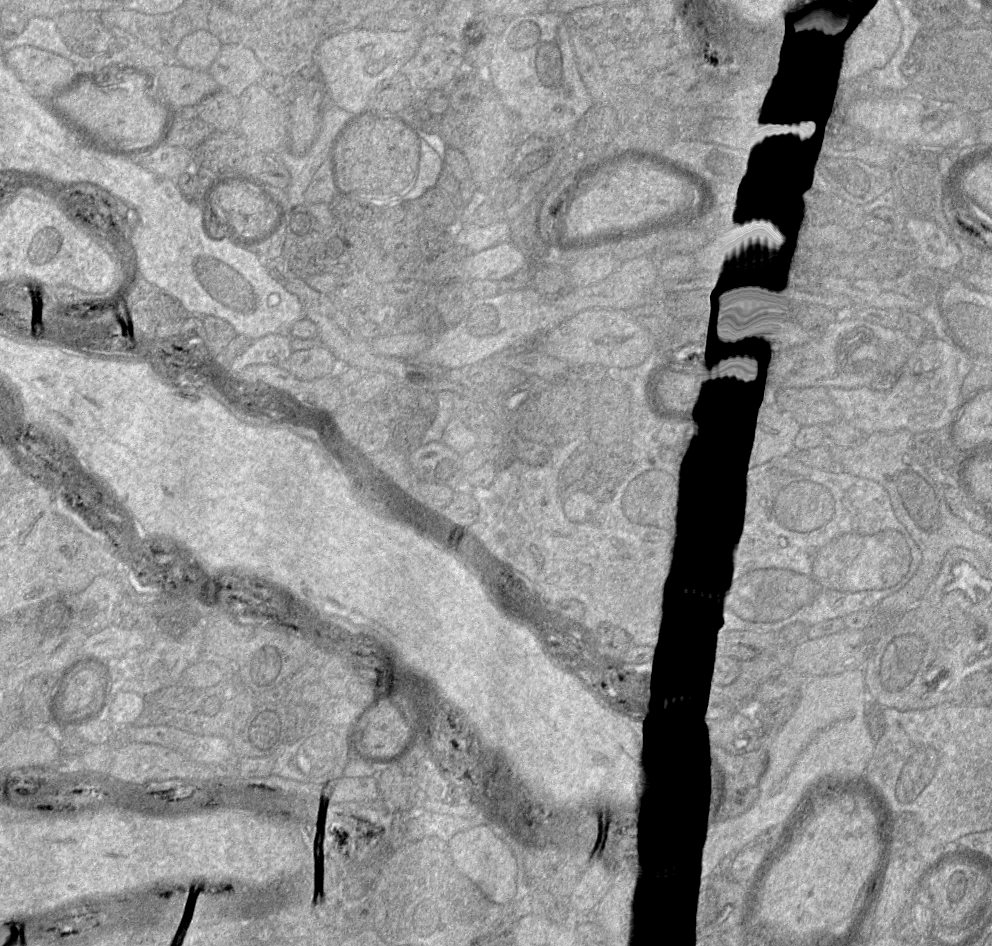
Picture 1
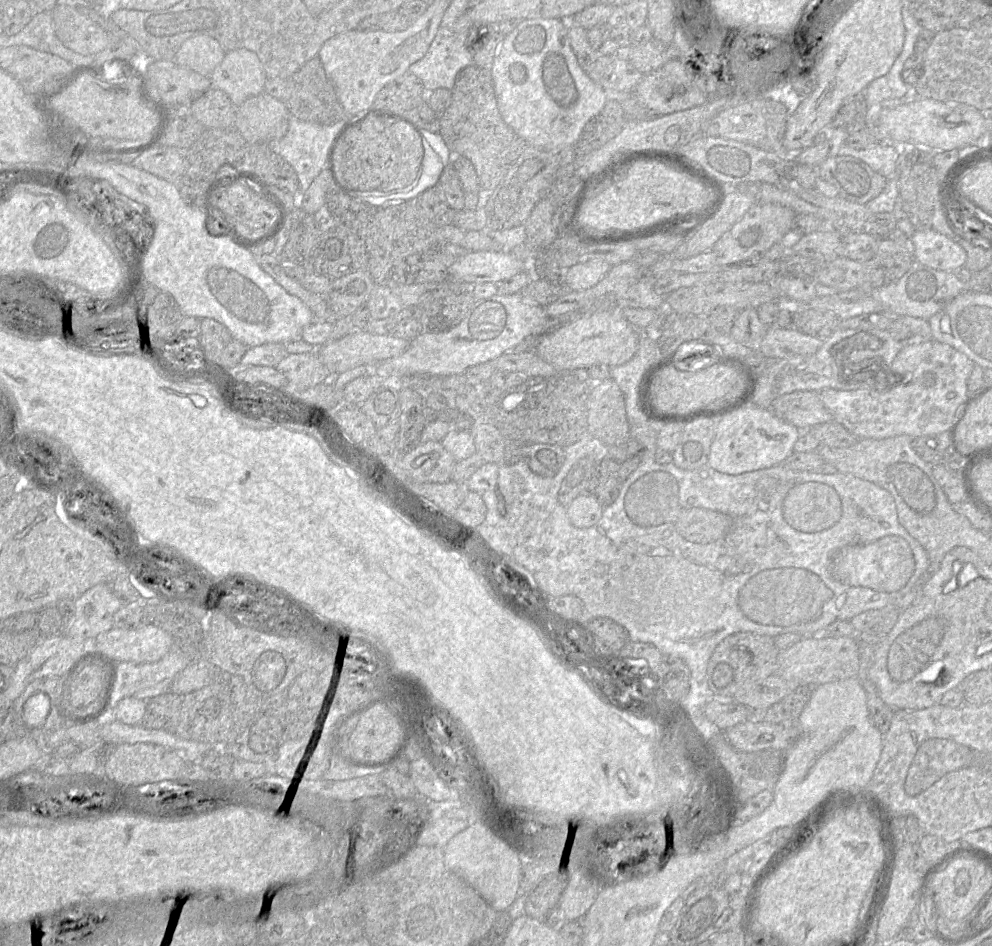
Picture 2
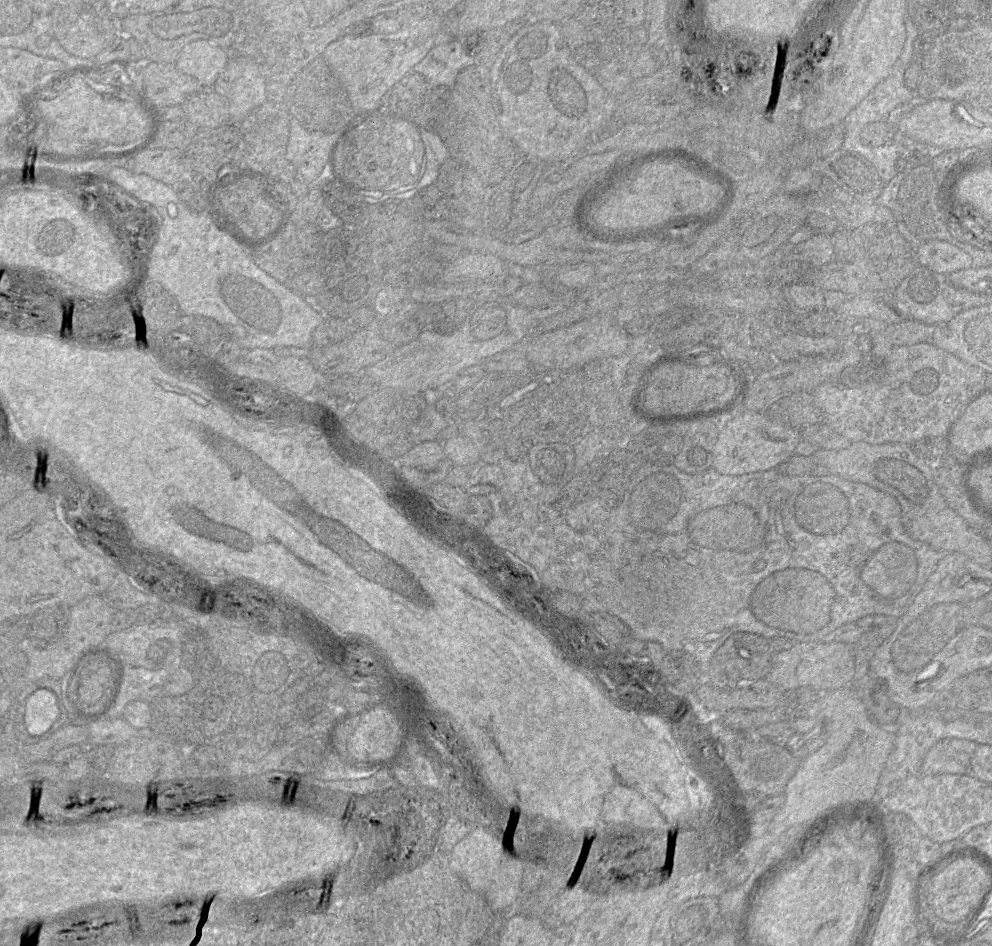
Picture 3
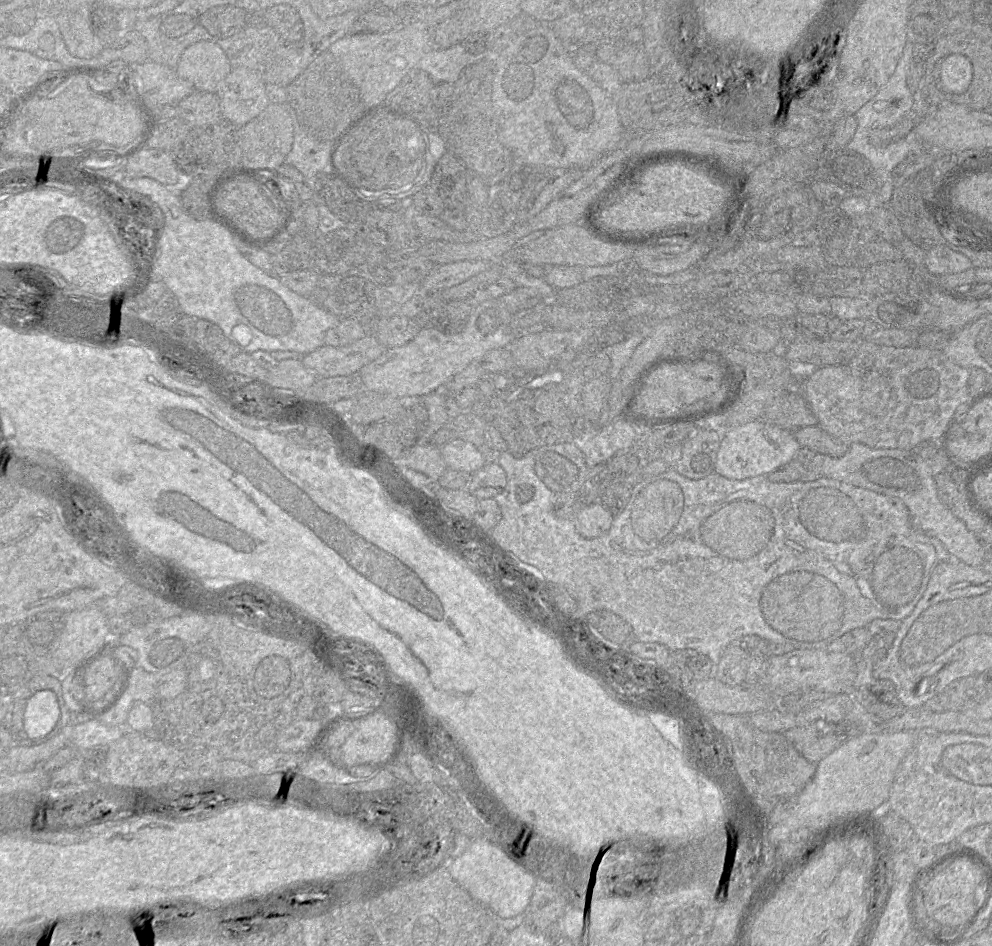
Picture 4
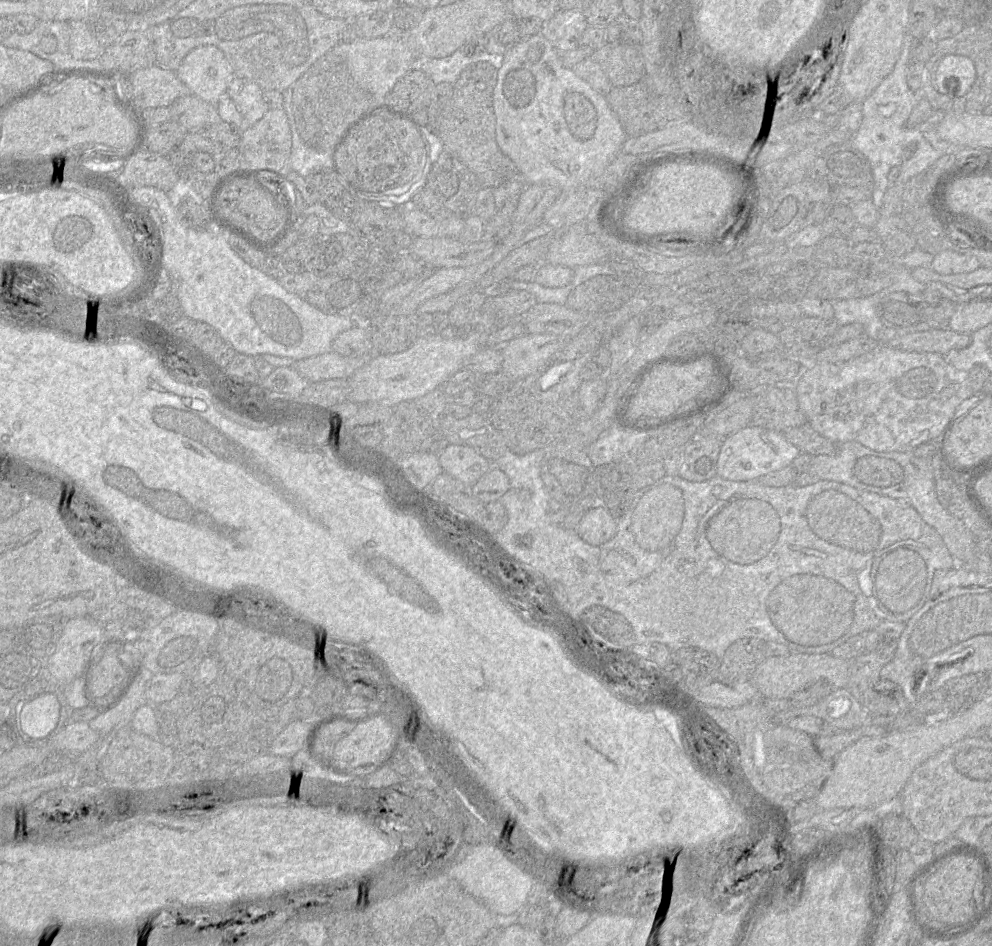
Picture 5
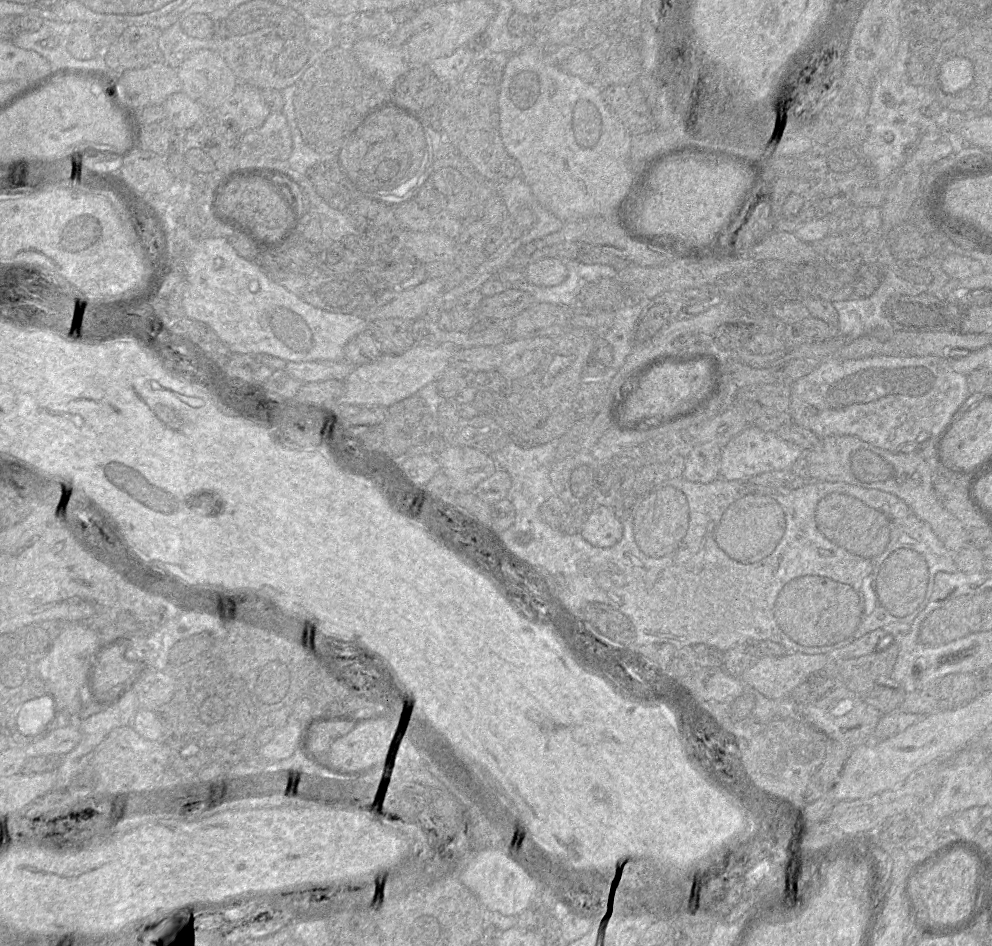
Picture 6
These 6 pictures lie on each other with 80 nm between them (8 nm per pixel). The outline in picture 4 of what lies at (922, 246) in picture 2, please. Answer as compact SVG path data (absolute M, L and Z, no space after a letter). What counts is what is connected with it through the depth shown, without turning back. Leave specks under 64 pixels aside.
M937 245L925 251L923 269L931 275L955 274L973 267L971 260L966 255L946 245Z

